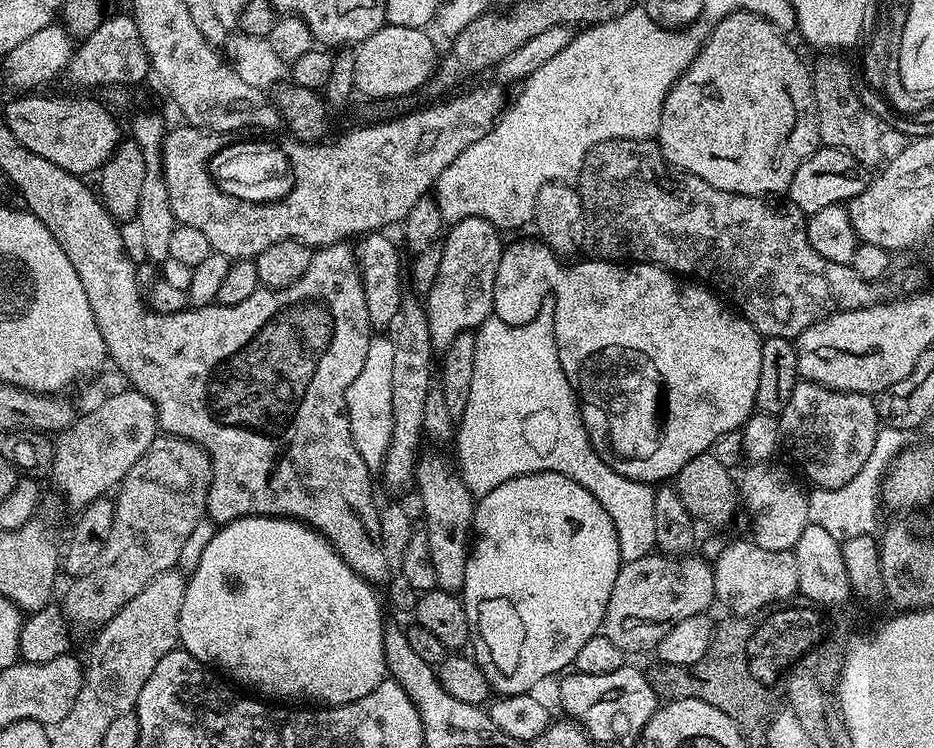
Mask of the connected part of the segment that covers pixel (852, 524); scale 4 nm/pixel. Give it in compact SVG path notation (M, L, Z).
M881 427L878 438L874 442L874 450L870 450L870 458L866 458L866 466L846 482L846 486L837 488L813 487L808 492L809 518L811 523L822 526L834 538L843 541L846 538L858 538L858 534L872 534L876 528L876 507L882 504L882 481L892 459L903 452L910 444L909 433L890 428Z

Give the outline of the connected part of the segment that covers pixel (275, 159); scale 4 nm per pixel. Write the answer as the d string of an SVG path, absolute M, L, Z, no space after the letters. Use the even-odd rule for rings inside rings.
M246 140L223 145L211 159L209 172L216 185L226 194L244 201L272 203L292 189L292 167L285 149L270 143Z

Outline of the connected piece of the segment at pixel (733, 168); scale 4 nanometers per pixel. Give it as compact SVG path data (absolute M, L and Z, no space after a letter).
M765 16L725 18L711 28L712 33L703 37L700 53L664 100L658 133L660 153L673 169L694 174L718 190L762 197L772 194L768 192L783 193L794 178L794 170L821 147L814 90L808 84L804 59Z

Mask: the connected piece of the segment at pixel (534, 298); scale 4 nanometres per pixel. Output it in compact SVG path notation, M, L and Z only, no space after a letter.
M538 238L507 243L494 278L493 315L510 326L524 326L532 322L542 302L548 299L560 280L568 276L568 272L572 272L572 262L562 264L556 253Z

